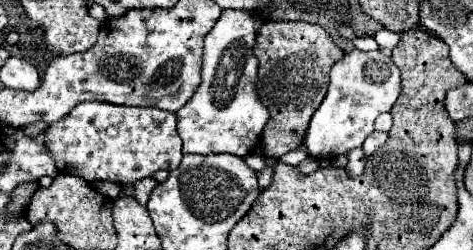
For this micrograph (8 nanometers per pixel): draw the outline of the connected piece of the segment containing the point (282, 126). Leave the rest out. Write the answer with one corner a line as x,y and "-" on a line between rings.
267,21
257,33
253,51
259,59
257,93
271,113
263,129
265,151
267,155
285,155
303,143
309,119
325,97
329,71
343,57
343,51
319,25
293,21

